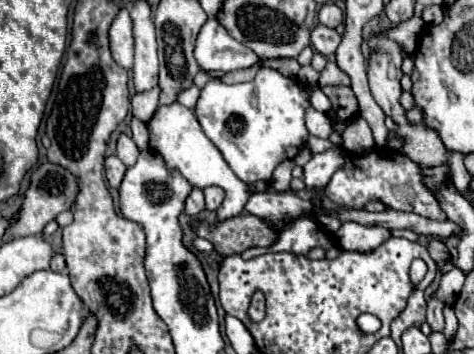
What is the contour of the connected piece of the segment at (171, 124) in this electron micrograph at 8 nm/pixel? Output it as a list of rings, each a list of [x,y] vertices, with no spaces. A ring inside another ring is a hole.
[[[169,103],[169,105],[159,105],[153,113],[153,117],[147,121],[147,131],[149,131],[149,147],[153,151],[157,151],[165,165],[169,169],[179,171],[191,185],[205,189],[209,185],[219,185],[225,191],[225,199],[223,205],[217,209],[217,219],[229,219],[235,217],[239,213],[243,213],[245,203],[249,199],[249,195],[255,191],[267,191],[267,183],[265,181],[255,181],[255,183],[243,183],[227,165],[227,161],[223,159],[223,155],[219,153],[219,149],[207,139],[207,135],[201,131],[199,121],[195,121],[195,113],[191,109],[187,109],[181,103]]]

